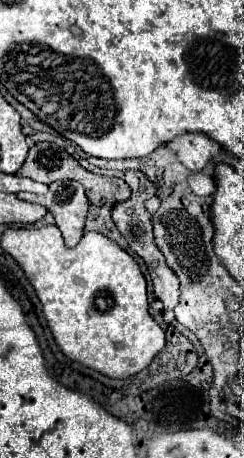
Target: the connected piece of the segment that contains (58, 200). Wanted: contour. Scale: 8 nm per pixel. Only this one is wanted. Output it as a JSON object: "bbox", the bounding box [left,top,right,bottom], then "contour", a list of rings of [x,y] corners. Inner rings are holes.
{"bbox":[17,181,89,247],"contour":[[[55,181],[49,185],[47,195],[19,193],[17,197],[47,207],[53,213],[55,223],[61,229],[67,247],[75,247],[81,241],[85,215],[89,209],[89,201],[85,197],[83,185],[75,181]]]}

